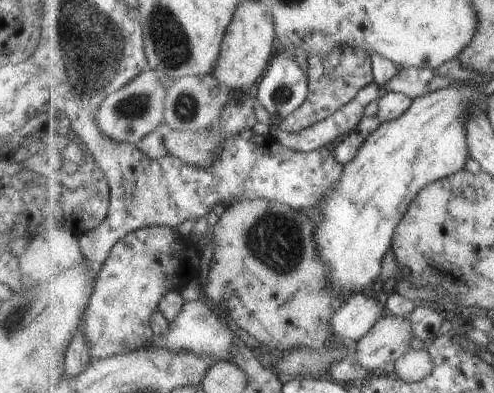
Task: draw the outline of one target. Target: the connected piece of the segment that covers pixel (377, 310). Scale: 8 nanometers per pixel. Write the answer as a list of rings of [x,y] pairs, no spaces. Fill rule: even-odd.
[[[359,292],[339,309],[331,325],[335,335],[345,337],[347,342],[360,341],[371,333],[386,309],[387,305],[383,306],[376,294],[367,296]]]

